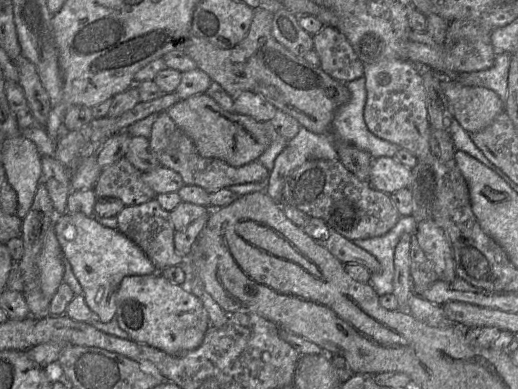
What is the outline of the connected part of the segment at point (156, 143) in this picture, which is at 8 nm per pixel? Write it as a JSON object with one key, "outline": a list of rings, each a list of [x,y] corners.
{"outline":[[[160,112],[153,123],[150,132],[151,149],[160,165],[179,173],[185,185],[197,185],[212,193],[222,188],[251,182],[261,182],[269,178],[270,172],[258,161],[253,161],[240,167],[211,157],[204,157],[192,141],[169,117],[167,112]]]}

